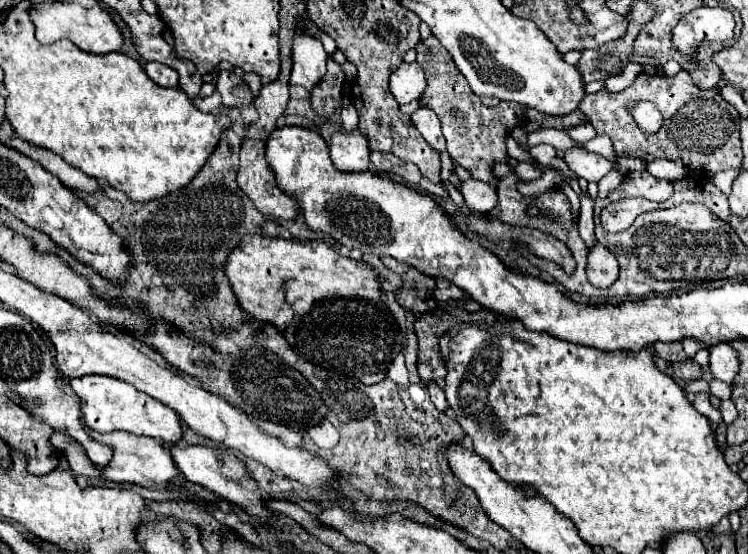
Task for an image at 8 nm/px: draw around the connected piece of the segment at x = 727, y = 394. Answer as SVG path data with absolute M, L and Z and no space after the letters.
M714 380L714 383L709 383L710 393L718 399L727 400L731 398L732 386L724 384L724 382L718 382Z

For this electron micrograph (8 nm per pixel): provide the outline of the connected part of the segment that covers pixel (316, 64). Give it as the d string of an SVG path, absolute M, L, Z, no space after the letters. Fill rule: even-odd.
M300 32L294 38L292 46L292 76L290 86L302 86L308 92L324 78L328 54L322 48L322 42Z

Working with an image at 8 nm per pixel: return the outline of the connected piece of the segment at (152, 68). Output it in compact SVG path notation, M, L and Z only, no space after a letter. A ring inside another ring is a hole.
M146 62L144 70L158 86L164 86L164 88L176 88L178 86L178 72L172 70L170 66L166 66L166 64Z

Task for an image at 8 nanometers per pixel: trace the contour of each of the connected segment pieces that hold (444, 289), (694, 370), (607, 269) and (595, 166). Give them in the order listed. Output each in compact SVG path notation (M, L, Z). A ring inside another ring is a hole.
M436 280L436 292L434 292L436 300L438 302L458 302L458 300L464 300L464 292L448 282L448 280Z
M686 360L686 362L672 364L672 372L674 372L674 378L676 380L684 380L684 382L702 378L702 368L694 360Z
M596 242L588 250L586 274L590 284L598 288L606 288L618 278L618 260L612 256L612 252L606 252L606 248L600 242Z
M580 146L568 148L564 154L564 162L576 176L580 176L588 182L598 182L612 170L612 164L604 156L600 156L596 152L588 152Z

